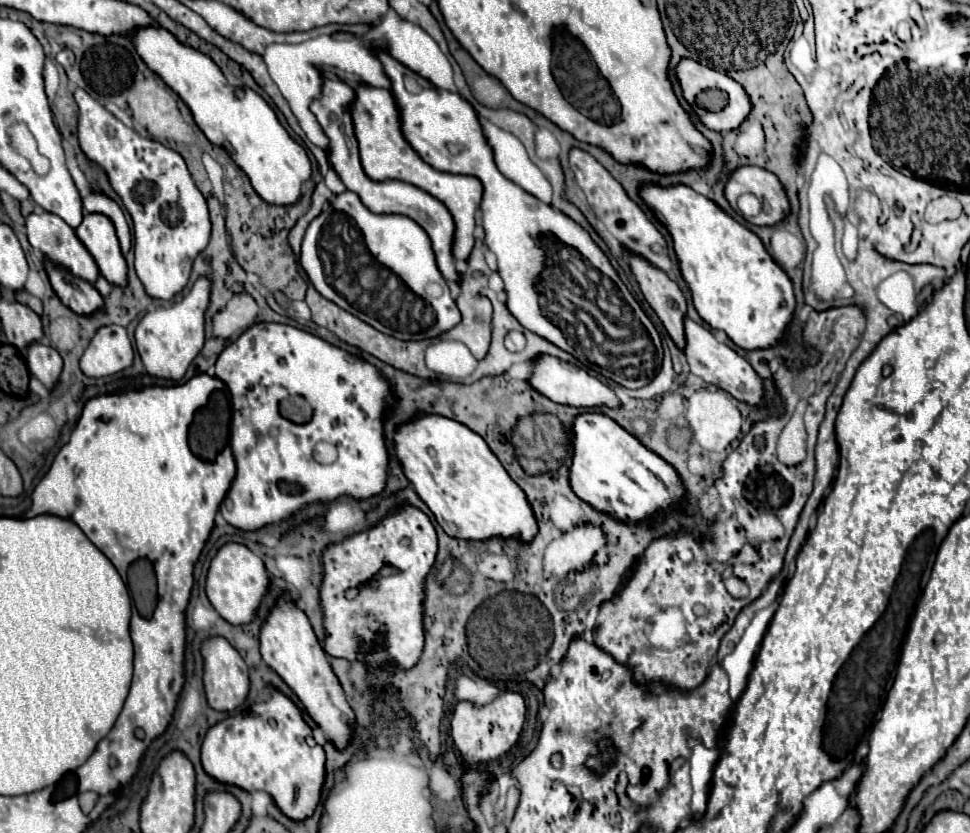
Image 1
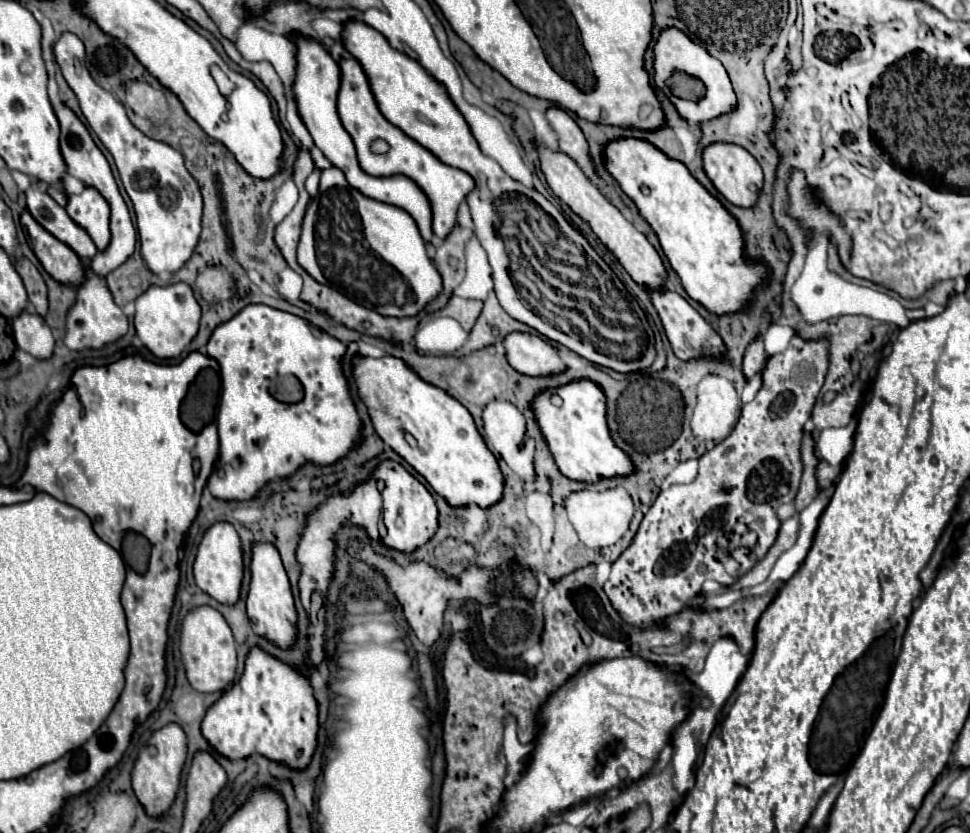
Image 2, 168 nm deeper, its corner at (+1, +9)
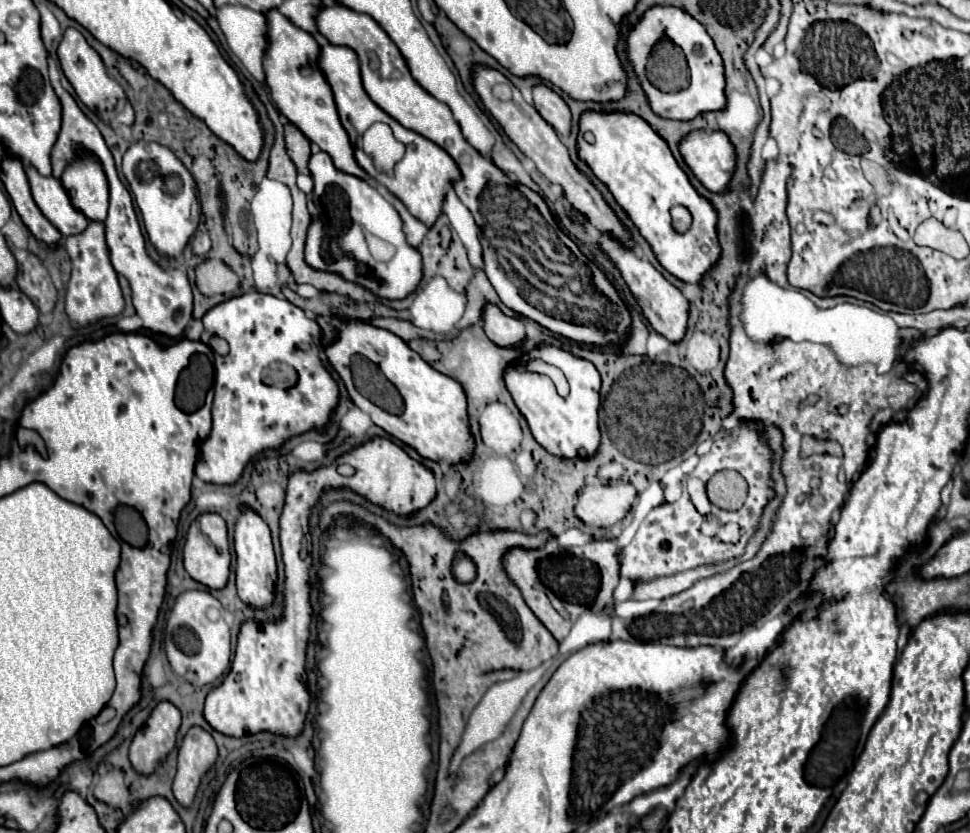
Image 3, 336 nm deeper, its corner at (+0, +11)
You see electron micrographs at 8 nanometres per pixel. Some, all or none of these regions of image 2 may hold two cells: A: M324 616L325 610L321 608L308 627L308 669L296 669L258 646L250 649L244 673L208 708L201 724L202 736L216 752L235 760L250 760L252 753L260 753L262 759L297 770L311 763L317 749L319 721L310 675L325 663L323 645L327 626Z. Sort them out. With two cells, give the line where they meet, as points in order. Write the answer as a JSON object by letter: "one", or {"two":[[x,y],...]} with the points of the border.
{"A":"one"}

